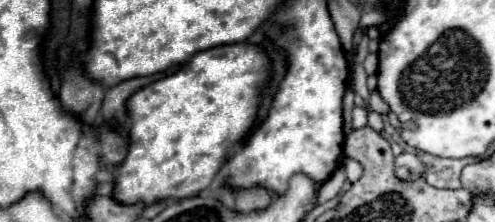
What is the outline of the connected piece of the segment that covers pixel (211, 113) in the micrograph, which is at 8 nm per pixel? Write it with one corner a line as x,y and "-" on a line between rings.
234,43
200,51
186,65
182,65
180,71
138,89
126,101
130,117
128,155
114,169
112,199
122,205
154,205
158,201
190,199
208,189
214,175
222,169
230,147
250,133
260,101
260,87
266,83
268,71
270,63
260,47

